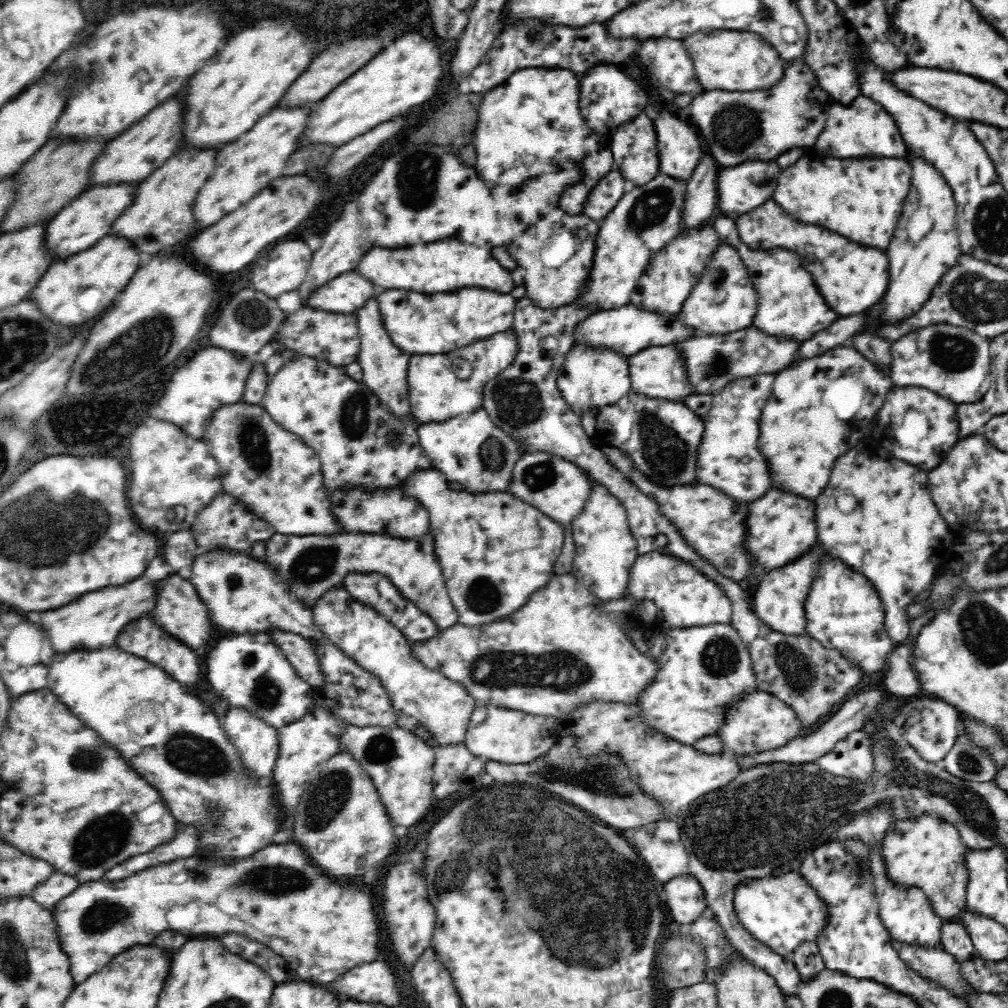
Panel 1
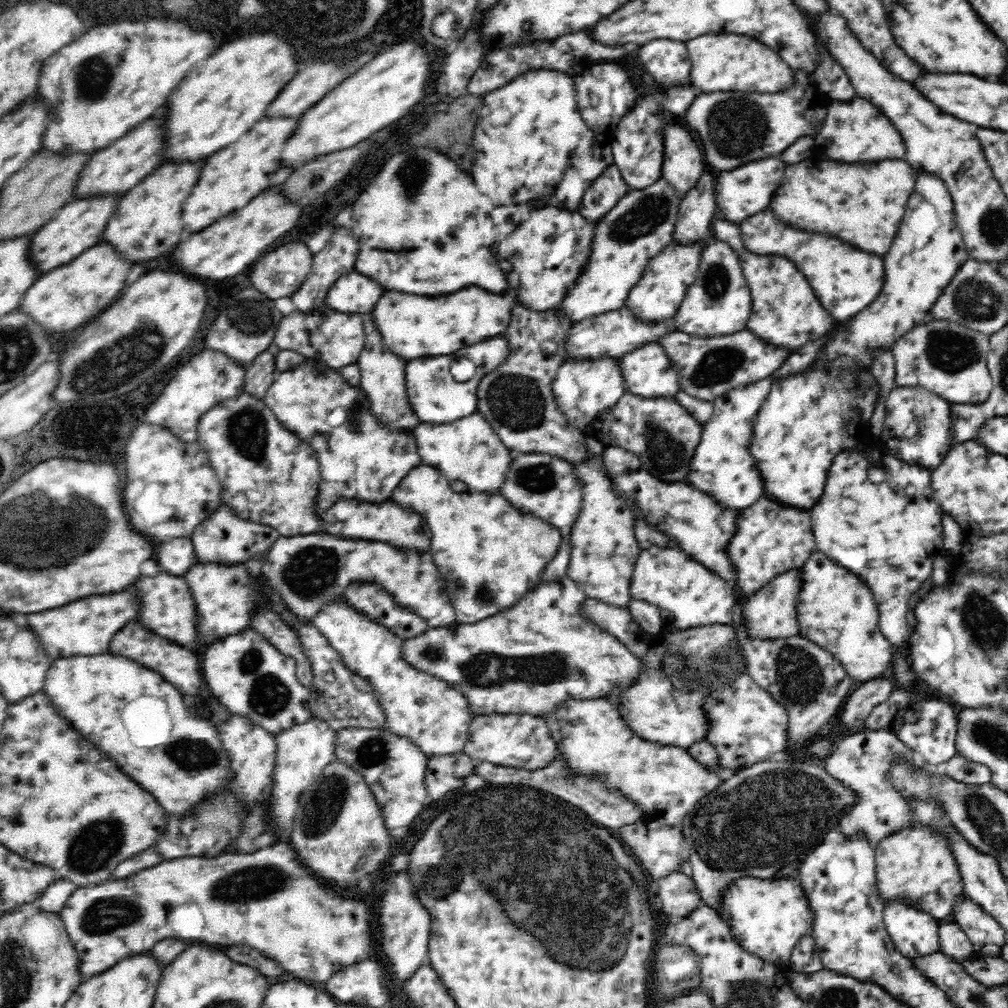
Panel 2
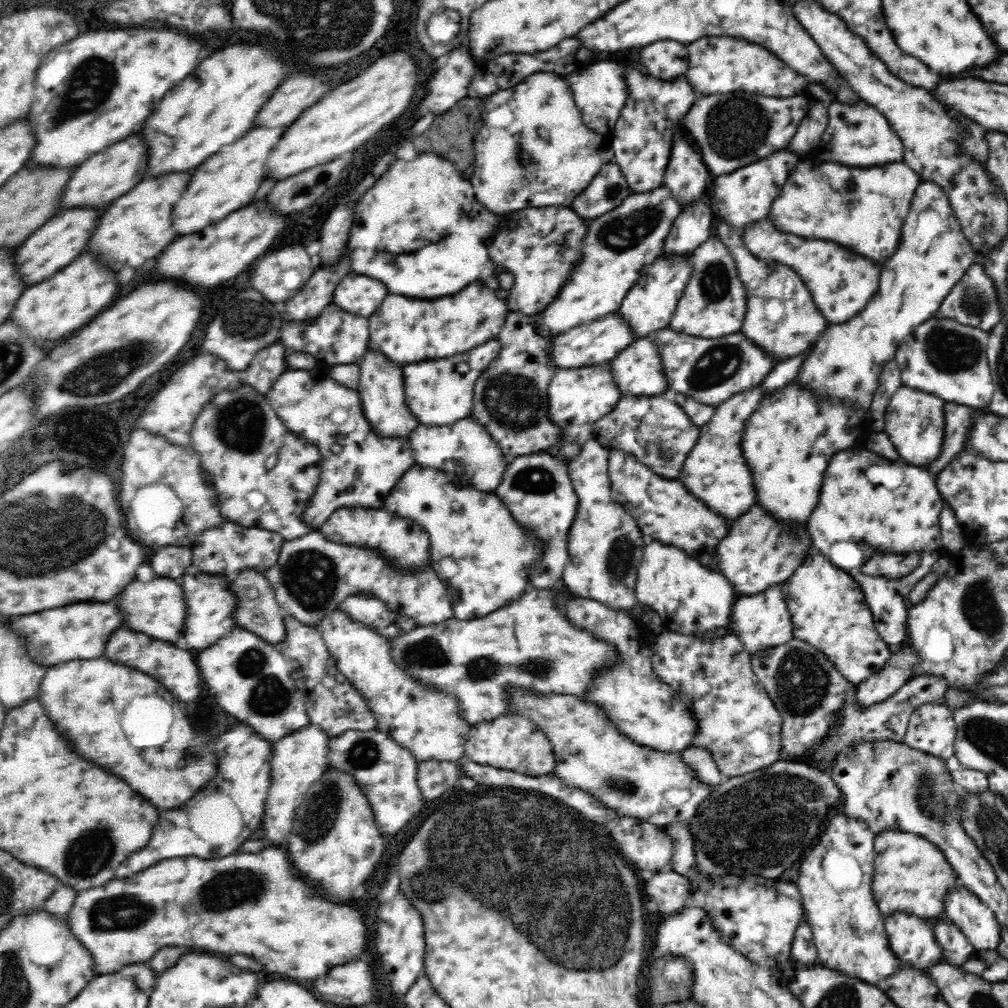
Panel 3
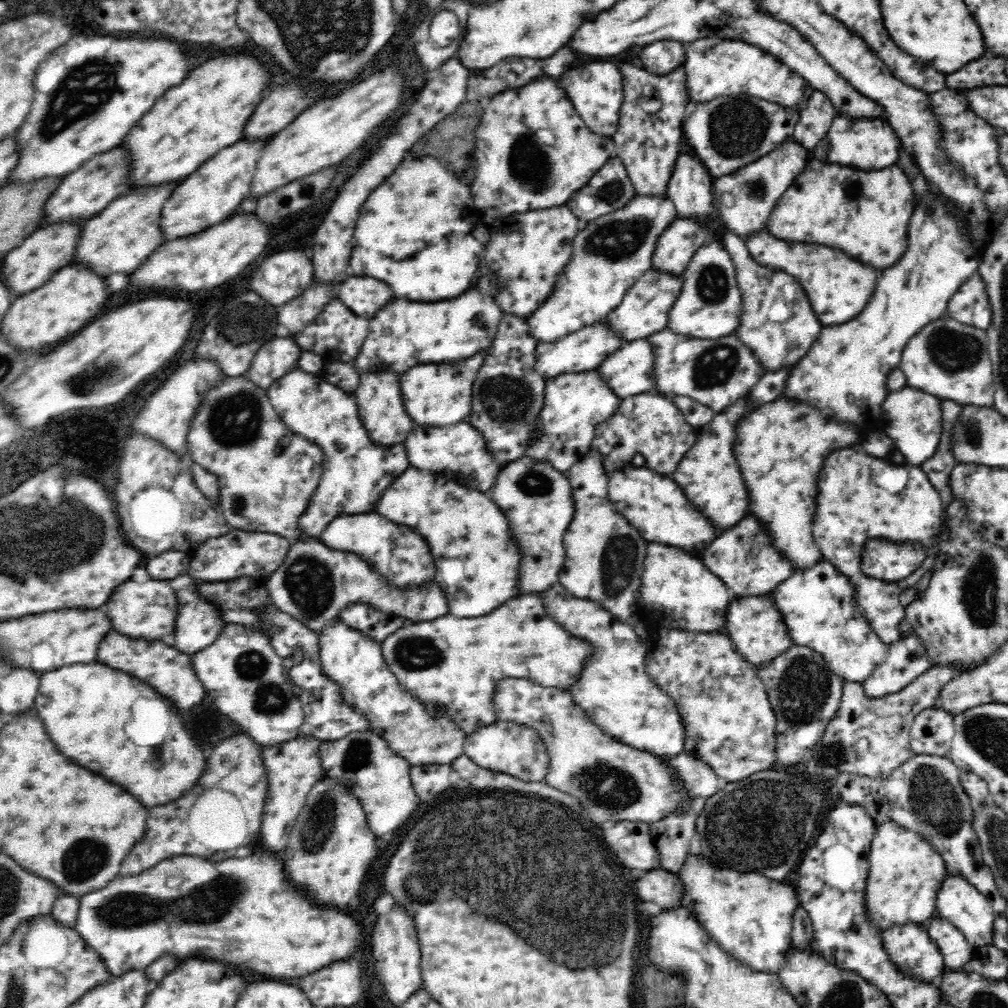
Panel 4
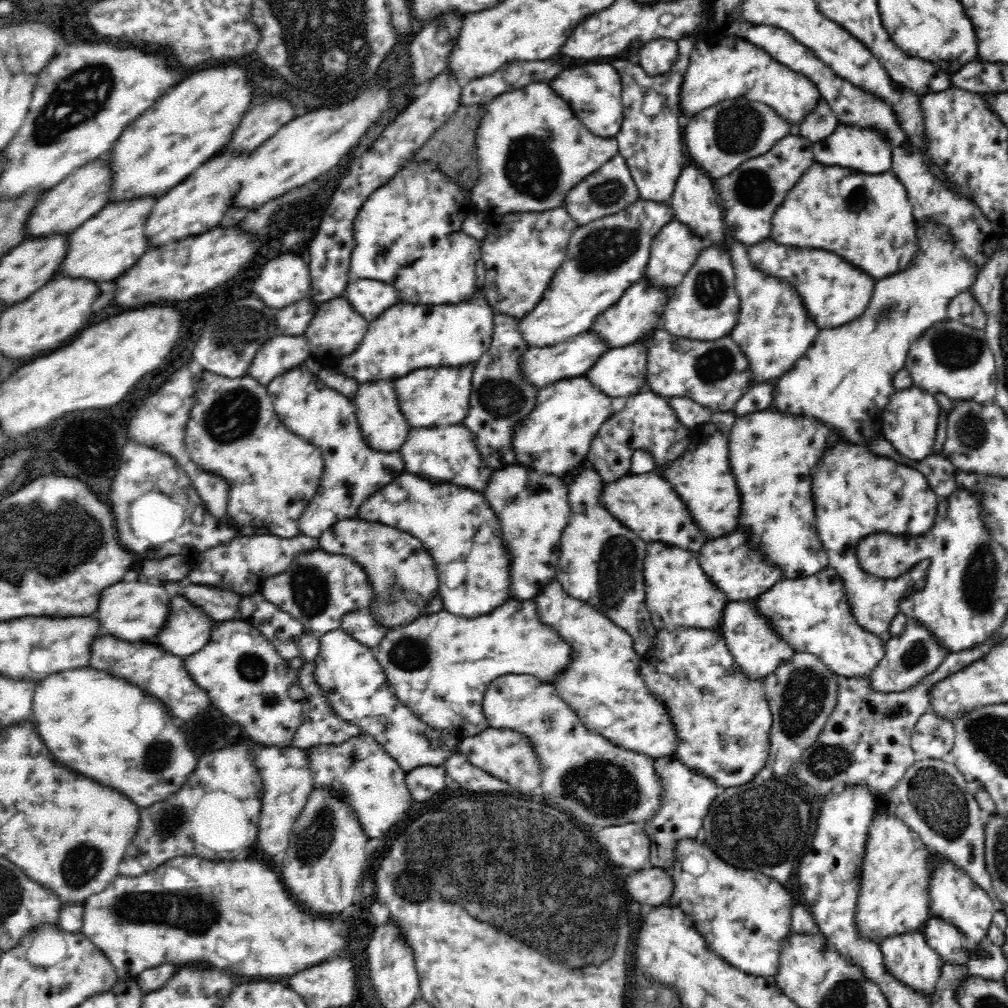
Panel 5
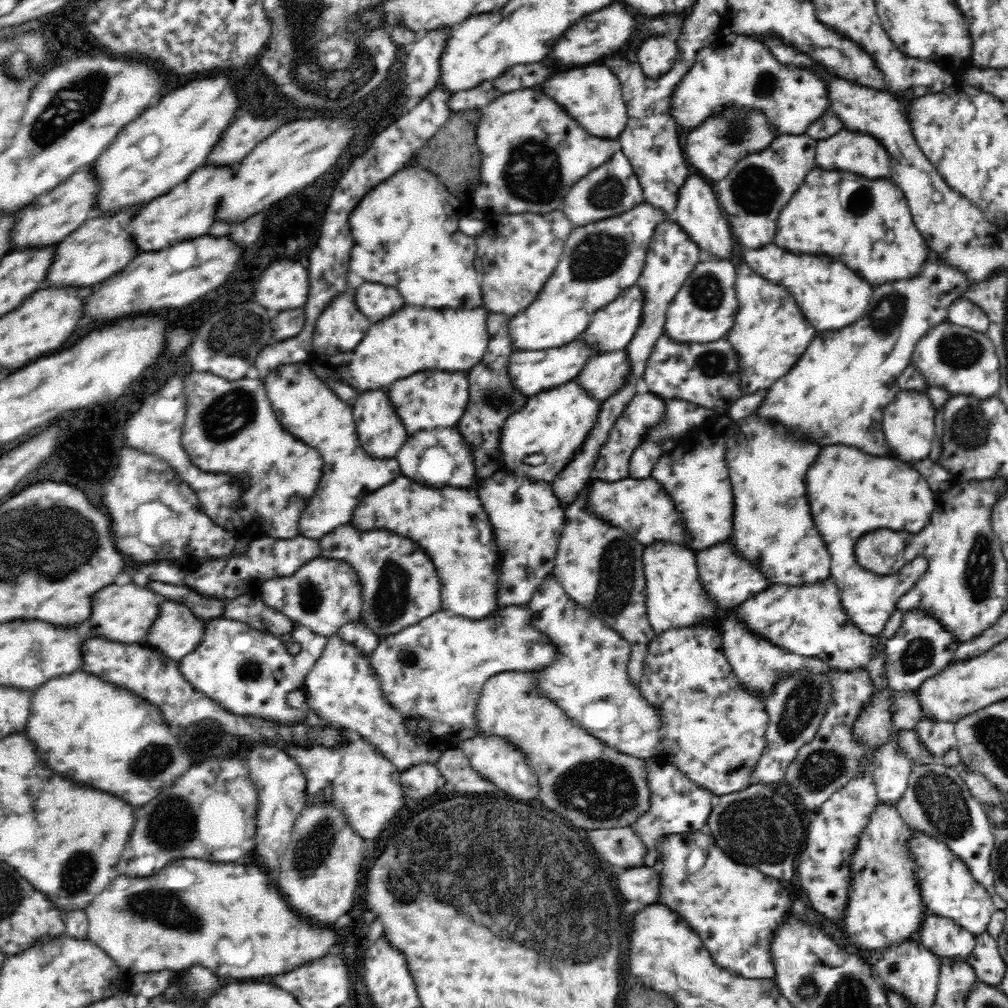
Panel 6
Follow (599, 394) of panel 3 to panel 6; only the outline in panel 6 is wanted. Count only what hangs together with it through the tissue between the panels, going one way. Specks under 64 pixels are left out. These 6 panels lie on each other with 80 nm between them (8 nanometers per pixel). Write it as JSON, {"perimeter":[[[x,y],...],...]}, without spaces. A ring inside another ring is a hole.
{"perimeter":[[[575,379],[569,380],[564,384],[543,390],[538,394],[532,395],[524,410],[514,414],[506,421],[503,428],[503,442],[500,444],[500,450],[504,451],[502,469],[516,471],[528,475],[532,479],[540,481],[553,481],[564,468],[575,460],[576,454],[582,452],[584,444],[591,437],[600,418],[600,412],[603,409],[603,400],[594,397],[584,389]],[[540,453],[544,455],[544,462],[538,466],[532,466],[526,462],[526,456]]]}

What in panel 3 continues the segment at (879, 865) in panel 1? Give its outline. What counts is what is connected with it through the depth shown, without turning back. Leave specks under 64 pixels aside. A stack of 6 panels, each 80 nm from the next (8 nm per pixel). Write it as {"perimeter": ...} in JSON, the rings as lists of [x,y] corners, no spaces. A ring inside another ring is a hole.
{"perimeter":[[[892,911],[885,916],[885,929],[892,951],[924,971],[942,958],[940,943],[934,934],[936,920],[918,917],[908,911]]]}

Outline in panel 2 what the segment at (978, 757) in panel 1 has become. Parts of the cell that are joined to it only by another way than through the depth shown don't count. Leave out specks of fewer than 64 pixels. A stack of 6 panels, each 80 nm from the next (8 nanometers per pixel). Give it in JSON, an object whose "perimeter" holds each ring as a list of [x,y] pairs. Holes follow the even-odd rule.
{"perimeter":[[[955,750],[940,769],[943,775],[950,776],[958,782],[981,785],[992,781],[992,772],[988,765],[969,759],[960,750]]]}

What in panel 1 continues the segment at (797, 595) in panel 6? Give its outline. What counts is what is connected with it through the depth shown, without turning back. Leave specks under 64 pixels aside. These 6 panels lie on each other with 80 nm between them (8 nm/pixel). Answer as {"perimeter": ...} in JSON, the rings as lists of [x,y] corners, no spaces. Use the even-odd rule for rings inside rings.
{"perimeter":[[[832,559],[821,567],[816,578],[812,580],[812,590],[808,594],[804,608],[806,608],[807,633],[816,638],[816,641],[820,641],[822,645],[836,647],[846,657],[852,657],[866,671],[866,674],[880,672],[886,665],[887,656],[893,652],[897,645],[892,641],[884,624],[886,607],[880,600],[878,589],[867,576],[846,566],[841,561]]]}

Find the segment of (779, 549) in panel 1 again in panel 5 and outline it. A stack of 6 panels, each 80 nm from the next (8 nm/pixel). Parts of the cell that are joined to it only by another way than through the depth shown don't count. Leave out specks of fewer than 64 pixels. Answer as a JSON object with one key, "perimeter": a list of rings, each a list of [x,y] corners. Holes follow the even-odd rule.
{"perimeter":[[[739,526],[722,538],[714,538],[702,546],[697,560],[708,577],[720,586],[728,595],[728,602],[740,599],[757,599],[760,594],[768,592],[775,584],[784,578],[783,568],[773,564],[767,554],[760,551],[760,547],[752,541],[753,531],[747,526]]]}

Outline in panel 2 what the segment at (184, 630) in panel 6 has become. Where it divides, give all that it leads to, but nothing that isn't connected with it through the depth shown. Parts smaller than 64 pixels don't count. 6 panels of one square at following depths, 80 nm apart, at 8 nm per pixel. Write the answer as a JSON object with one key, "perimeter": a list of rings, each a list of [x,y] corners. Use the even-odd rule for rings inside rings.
{"perimeter":[[[199,562],[193,565],[184,575],[192,595],[196,599],[196,605],[200,613],[201,636],[197,648],[208,644],[230,634],[244,632],[252,629],[252,618],[262,610],[271,610],[277,617],[292,630],[300,629],[307,625],[310,620],[303,620],[295,610],[290,609],[272,585],[271,579],[262,571],[258,576],[250,574],[245,562],[234,562],[232,564],[220,562]]]}

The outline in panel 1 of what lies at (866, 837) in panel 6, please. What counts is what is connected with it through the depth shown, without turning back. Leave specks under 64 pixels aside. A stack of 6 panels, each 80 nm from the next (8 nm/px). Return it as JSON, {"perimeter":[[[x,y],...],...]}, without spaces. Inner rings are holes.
{"perimeter":[[[924,813],[915,820],[894,820],[882,840],[882,855],[890,877],[900,885],[916,885],[928,895],[932,907],[946,922],[959,920],[967,908],[967,886],[970,871],[966,856],[970,848],[958,827],[938,814]]]}

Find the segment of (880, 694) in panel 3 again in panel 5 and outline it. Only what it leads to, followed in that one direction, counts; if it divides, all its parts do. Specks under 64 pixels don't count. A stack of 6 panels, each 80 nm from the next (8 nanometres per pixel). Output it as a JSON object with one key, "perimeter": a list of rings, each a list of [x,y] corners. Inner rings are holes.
{"perimeter":[[[907,620],[906,631],[902,635],[893,636],[886,642],[884,658],[869,674],[869,688],[873,692],[895,693],[914,686],[924,675],[930,674],[944,660],[946,654],[937,646],[934,637],[920,624]]]}

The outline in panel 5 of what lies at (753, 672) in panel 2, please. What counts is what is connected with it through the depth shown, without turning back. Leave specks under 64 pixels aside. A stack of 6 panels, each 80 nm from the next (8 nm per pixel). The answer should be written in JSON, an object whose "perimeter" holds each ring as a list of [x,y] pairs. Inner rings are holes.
{"perimeter":[[[794,651],[787,661],[780,661],[773,671],[763,676],[761,681],[774,717],[770,730],[770,758],[766,762],[764,772],[782,777],[793,770],[795,763],[800,762],[804,750],[815,744],[820,732],[824,730],[826,721],[832,716],[838,702],[838,675],[816,654],[810,651]]]}

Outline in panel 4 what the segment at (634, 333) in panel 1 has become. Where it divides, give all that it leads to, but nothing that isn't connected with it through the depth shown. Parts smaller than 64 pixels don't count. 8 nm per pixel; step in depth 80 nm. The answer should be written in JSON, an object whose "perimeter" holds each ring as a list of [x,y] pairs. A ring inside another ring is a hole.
{"perimeter":[[[608,320],[583,326],[558,340],[541,343],[538,348],[536,369],[550,378],[562,373],[596,369],[625,344],[624,337],[612,327]]]}

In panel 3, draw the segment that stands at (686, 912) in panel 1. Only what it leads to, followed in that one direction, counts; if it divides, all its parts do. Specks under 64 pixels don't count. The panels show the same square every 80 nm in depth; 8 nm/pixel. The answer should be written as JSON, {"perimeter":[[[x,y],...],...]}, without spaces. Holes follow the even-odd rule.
{"perimeter":[[[666,871],[664,874],[658,872],[654,878],[648,880],[646,892],[650,899],[660,903],[662,911],[670,914],[682,912],[687,908],[688,900],[694,893],[690,879],[676,871]]]}

